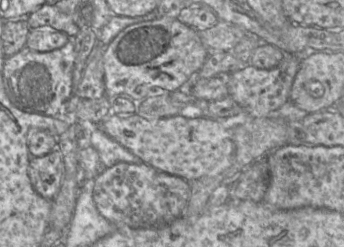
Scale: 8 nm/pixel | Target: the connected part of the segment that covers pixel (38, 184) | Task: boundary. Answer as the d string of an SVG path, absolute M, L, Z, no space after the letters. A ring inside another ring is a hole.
M58 149L30 159L28 175L34 190L44 199L52 201L60 190L64 163Z

